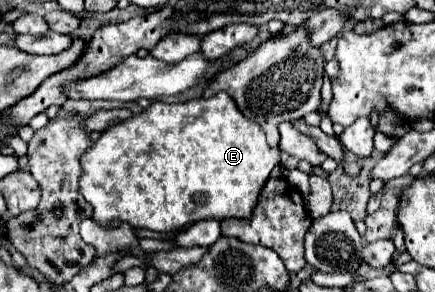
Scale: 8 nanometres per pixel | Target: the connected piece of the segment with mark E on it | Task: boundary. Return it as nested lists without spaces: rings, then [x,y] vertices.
[[[226,92],[176,104],[154,100],[140,114],[106,128],[88,148],[82,156],[80,192],[92,204],[94,220],[102,226],[128,222],[132,228],[170,232],[188,222],[206,218],[224,220],[250,216],[260,188],[278,164],[280,148],[268,146],[262,128],[254,120],[248,120]]]

